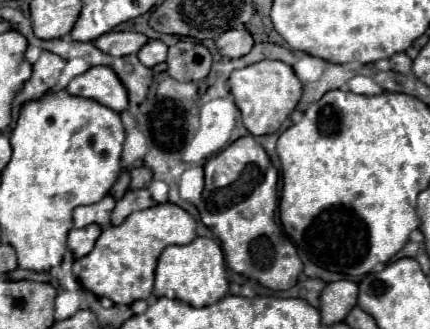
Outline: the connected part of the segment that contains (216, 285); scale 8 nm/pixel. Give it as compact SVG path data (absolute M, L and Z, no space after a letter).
M197 237L187 245L171 245L159 255L159 263L155 269L155 297L181 299L193 307L205 307L217 303L227 295L227 271L225 257L221 245L209 237Z

